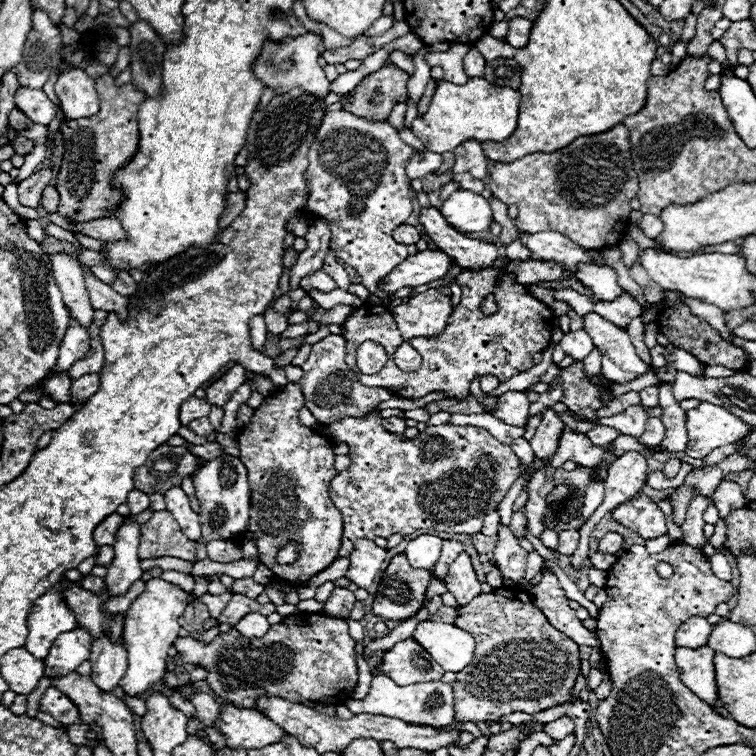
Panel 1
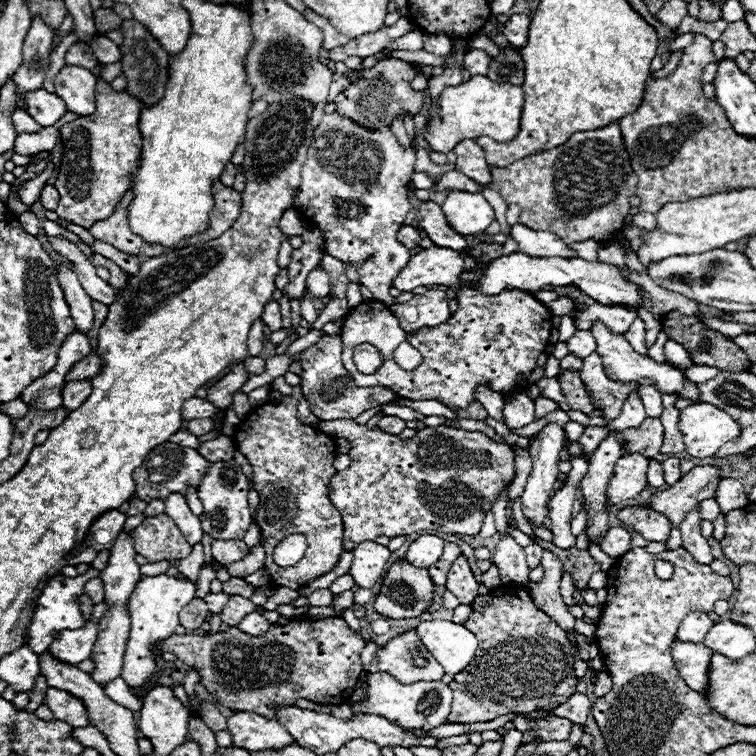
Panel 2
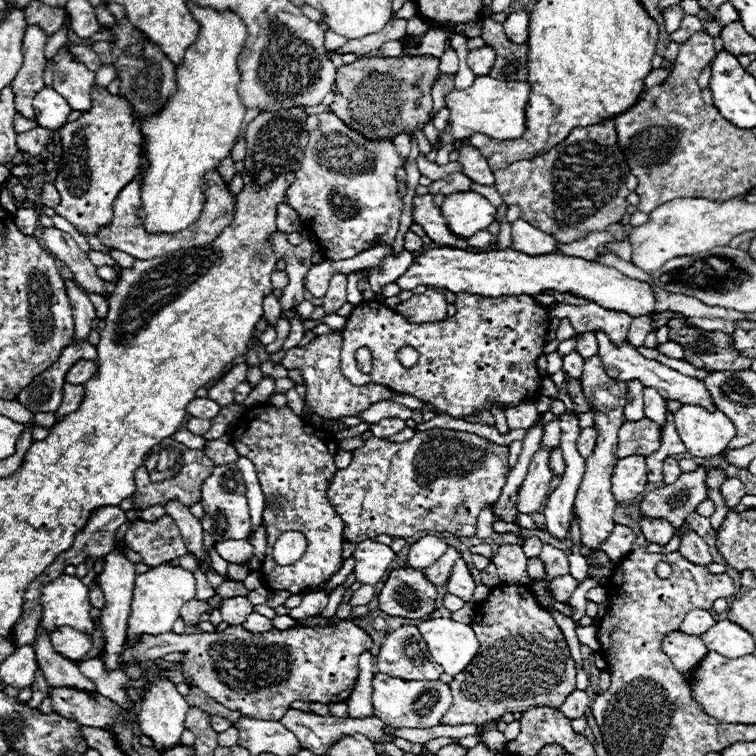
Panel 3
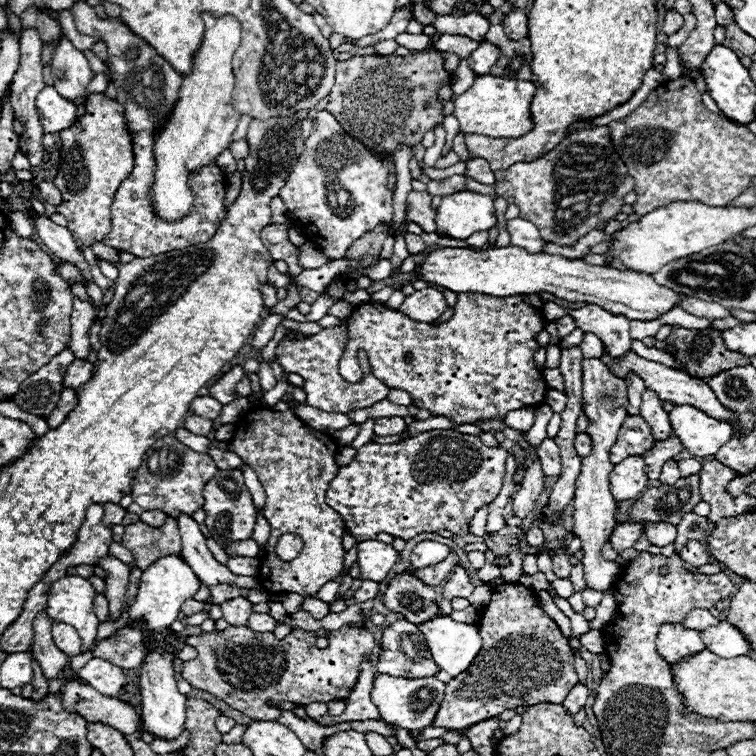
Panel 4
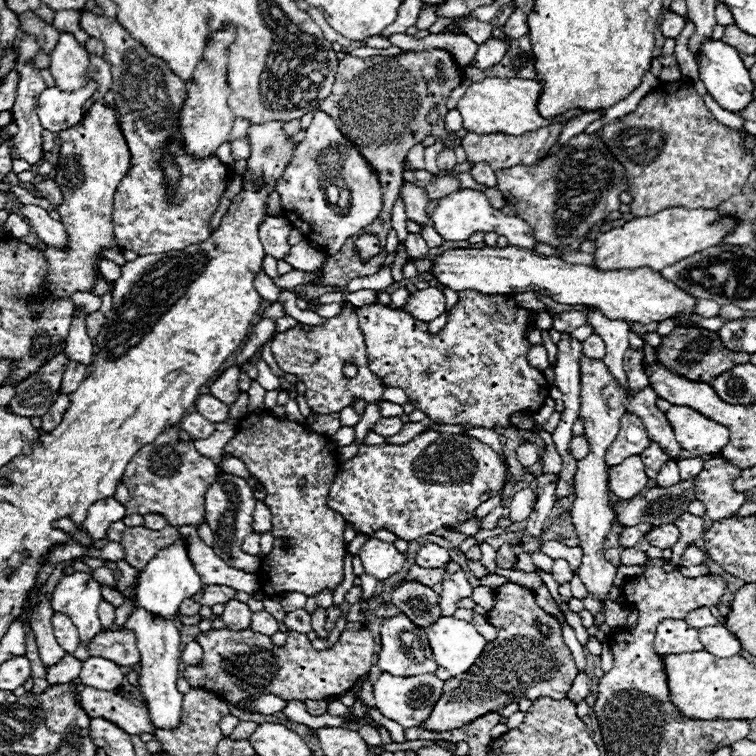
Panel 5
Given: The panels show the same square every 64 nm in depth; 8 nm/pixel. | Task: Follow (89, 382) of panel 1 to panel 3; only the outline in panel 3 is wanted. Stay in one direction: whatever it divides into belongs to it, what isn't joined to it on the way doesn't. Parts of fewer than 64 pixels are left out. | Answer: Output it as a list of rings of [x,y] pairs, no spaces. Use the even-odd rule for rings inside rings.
[[[64,384],[64,398],[62,398],[62,404],[60,408],[56,410],[56,416],[58,420],[62,420],[66,414],[74,412],[78,406],[80,406],[82,398],[80,398],[80,386],[72,386],[72,384]]]

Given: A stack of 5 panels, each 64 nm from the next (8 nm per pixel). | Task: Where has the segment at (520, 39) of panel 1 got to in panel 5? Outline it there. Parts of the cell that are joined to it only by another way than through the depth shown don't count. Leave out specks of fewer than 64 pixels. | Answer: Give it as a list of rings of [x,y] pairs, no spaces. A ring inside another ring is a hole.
[[[516,8],[516,10],[510,14],[510,18],[508,18],[506,26],[504,26],[504,34],[506,34],[508,38],[520,38],[520,36],[528,34],[526,14],[524,14],[520,8]]]

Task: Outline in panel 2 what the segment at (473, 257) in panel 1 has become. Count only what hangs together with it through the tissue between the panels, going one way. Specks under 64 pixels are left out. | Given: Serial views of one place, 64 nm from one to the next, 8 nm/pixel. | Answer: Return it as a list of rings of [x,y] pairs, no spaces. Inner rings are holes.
[[[432,200],[420,202],[416,222],[438,248],[452,248],[452,250],[456,250],[460,254],[466,254],[464,236],[452,232],[452,228],[448,226],[448,222],[444,218],[442,208],[438,204],[434,204]]]

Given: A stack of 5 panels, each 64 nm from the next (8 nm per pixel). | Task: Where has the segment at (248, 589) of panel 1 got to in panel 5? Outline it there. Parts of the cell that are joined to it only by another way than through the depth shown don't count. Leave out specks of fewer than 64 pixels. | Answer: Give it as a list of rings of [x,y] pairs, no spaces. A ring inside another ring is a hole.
[[[204,586],[202,588],[202,598],[198,600],[200,606],[214,606],[220,602],[228,602],[234,598],[236,592],[232,592],[232,588],[212,588],[212,586]]]

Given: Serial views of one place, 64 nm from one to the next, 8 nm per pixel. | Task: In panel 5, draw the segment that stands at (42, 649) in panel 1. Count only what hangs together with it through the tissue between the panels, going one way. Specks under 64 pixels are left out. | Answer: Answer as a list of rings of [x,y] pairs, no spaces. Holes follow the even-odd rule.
[[[74,572],[70,576],[62,576],[52,594],[54,612],[64,612],[72,616],[72,622],[80,632],[80,648],[74,654],[80,662],[88,660],[86,642],[102,630],[98,620],[98,604],[102,600],[102,590],[98,580],[88,572]]]

